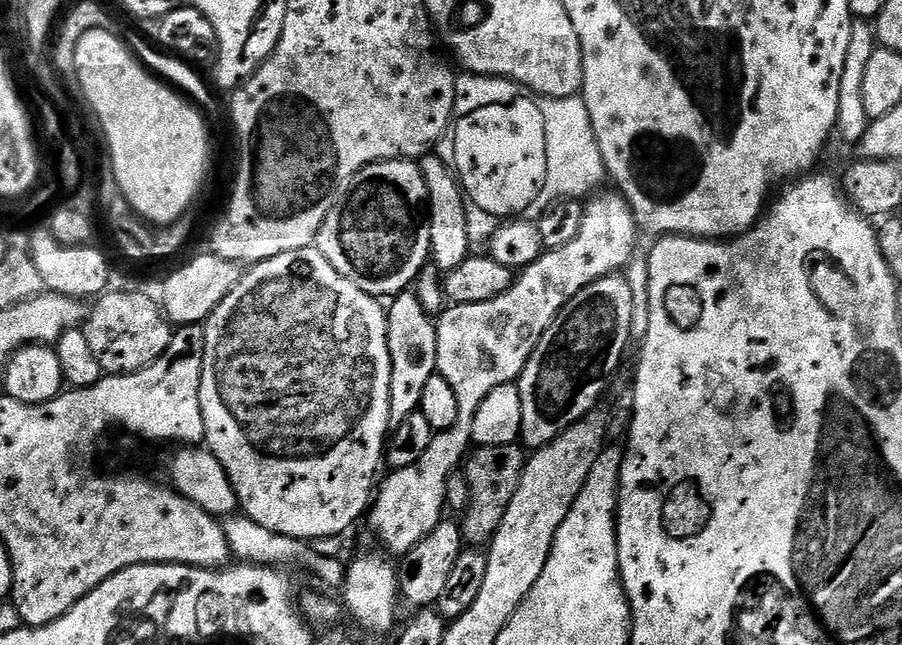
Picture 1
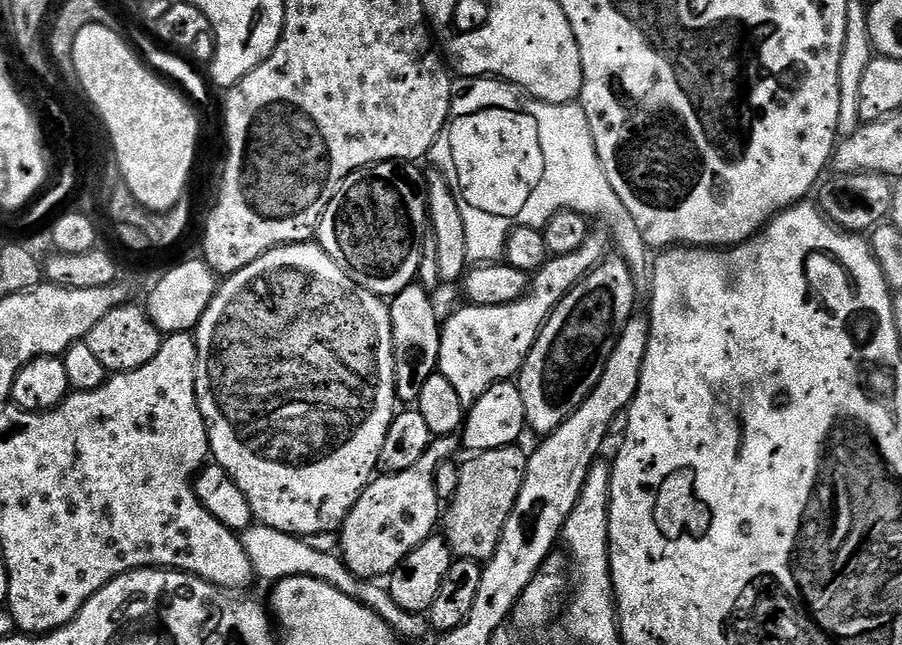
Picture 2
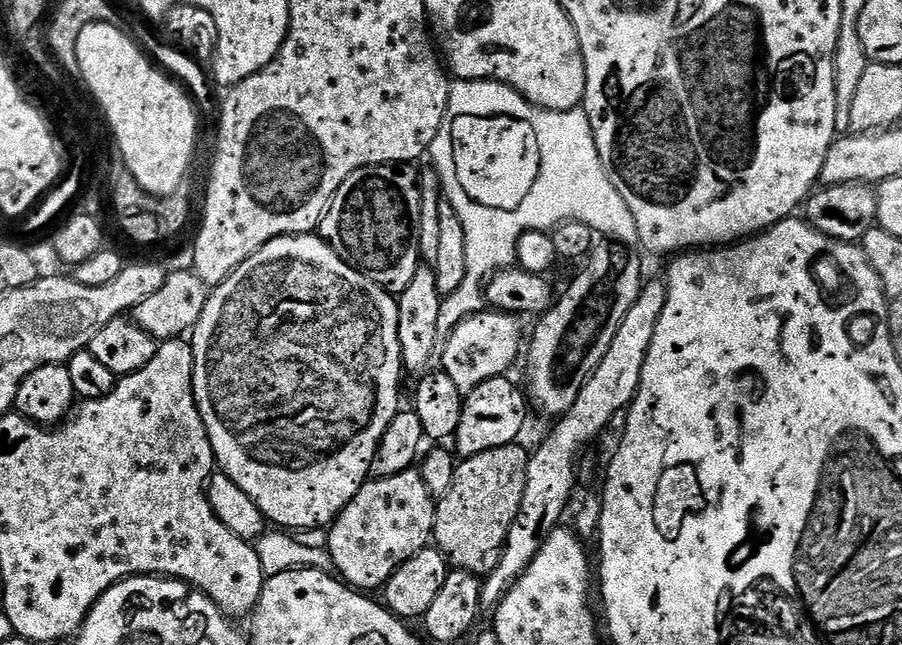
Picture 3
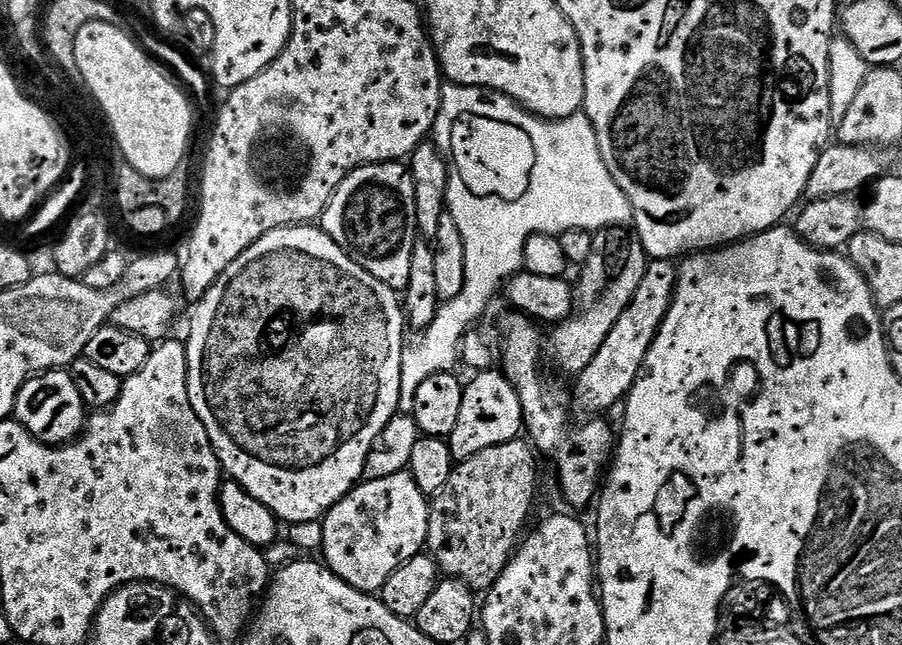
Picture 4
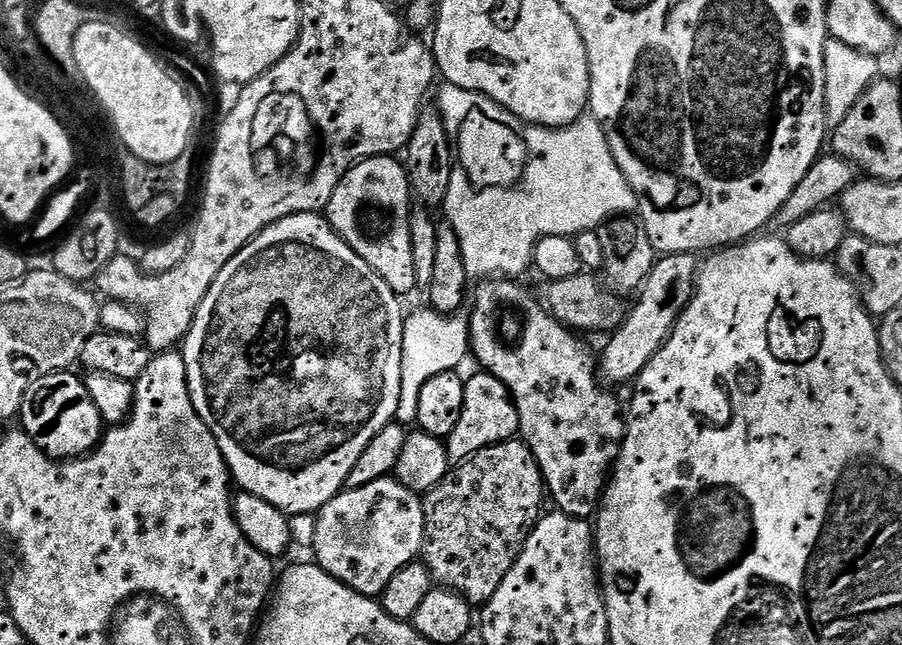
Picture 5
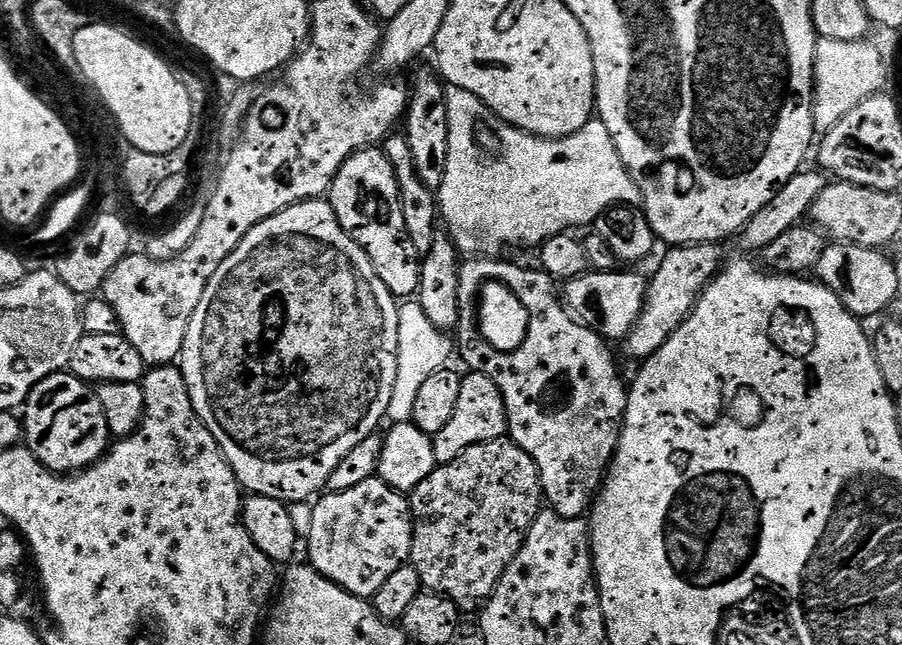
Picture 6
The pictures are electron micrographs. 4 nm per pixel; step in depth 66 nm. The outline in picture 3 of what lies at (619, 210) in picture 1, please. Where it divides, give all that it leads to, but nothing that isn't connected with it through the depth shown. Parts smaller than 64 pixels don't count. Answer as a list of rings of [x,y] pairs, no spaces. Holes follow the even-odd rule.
[[[485,310],[473,316],[468,316],[462,322],[458,322],[456,329],[443,341],[442,356],[444,352],[444,364],[442,364],[442,370],[446,374],[450,374],[450,378],[454,381],[454,386],[458,386],[461,394],[472,392],[474,386],[482,386],[482,382],[486,382],[490,378],[505,375],[509,371],[507,368],[519,356],[521,359],[526,332],[524,336],[524,328],[520,324],[523,324],[521,317],[513,316],[510,312],[498,312],[495,310]],[[409,470],[381,480],[369,479],[328,528],[326,550],[332,555],[333,569],[346,584],[357,590],[383,589],[384,583],[394,574],[394,570],[398,570],[398,566],[402,566],[402,562],[406,562],[406,558],[414,558],[418,550],[429,547],[436,526],[436,505],[437,501],[419,471]]]

